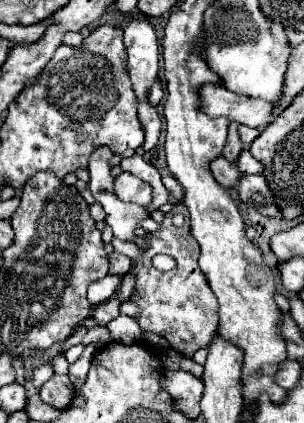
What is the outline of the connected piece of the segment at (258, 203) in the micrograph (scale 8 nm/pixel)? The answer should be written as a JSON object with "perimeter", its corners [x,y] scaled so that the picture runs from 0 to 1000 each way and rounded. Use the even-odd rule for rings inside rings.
{"perimeter":[[[796,414],[783,437],[789,470],[829,485],[868,513],[914,513],[921,494],[908,489],[908,466],[895,466],[895,447],[868,414]]]}

